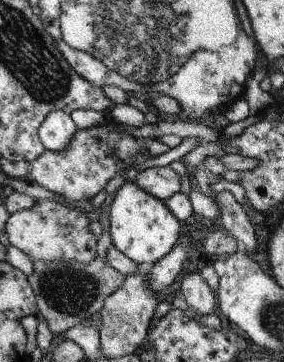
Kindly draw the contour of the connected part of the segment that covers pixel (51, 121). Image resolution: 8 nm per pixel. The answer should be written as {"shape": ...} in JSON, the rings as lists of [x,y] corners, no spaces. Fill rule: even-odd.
{"shape":[[[64,111],[52,112],[40,129],[40,137],[45,151],[62,151],[70,145],[74,133],[78,133],[78,127],[72,121],[71,115]]]}

